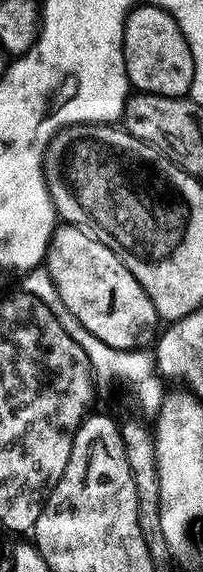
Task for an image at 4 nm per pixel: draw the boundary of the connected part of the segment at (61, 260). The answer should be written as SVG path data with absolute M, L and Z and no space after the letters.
M60 224L48 242L46 265L62 304L82 328L112 348L135 350L141 344L151 343L157 333L158 317L150 296L130 274L115 249L107 241L99 242L88 233L92 232L79 226Z

